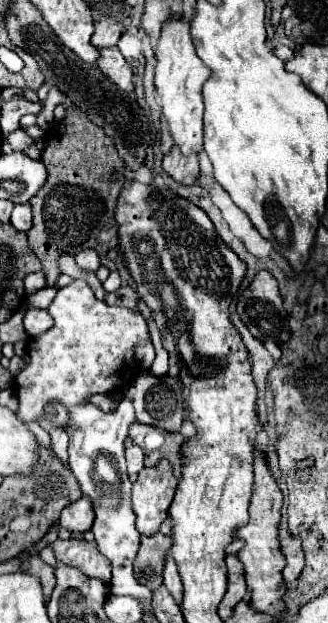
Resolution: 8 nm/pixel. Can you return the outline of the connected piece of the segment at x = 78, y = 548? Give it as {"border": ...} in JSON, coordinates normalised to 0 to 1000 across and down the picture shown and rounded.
{"border":[[[171,865],[159,875],[165,894],[195,904],[244,913],[256,923],[305,929],[305,933],[335,933],[335,907],[317,897],[311,888],[299,888],[293,872],[256,868],[256,865]]]}

